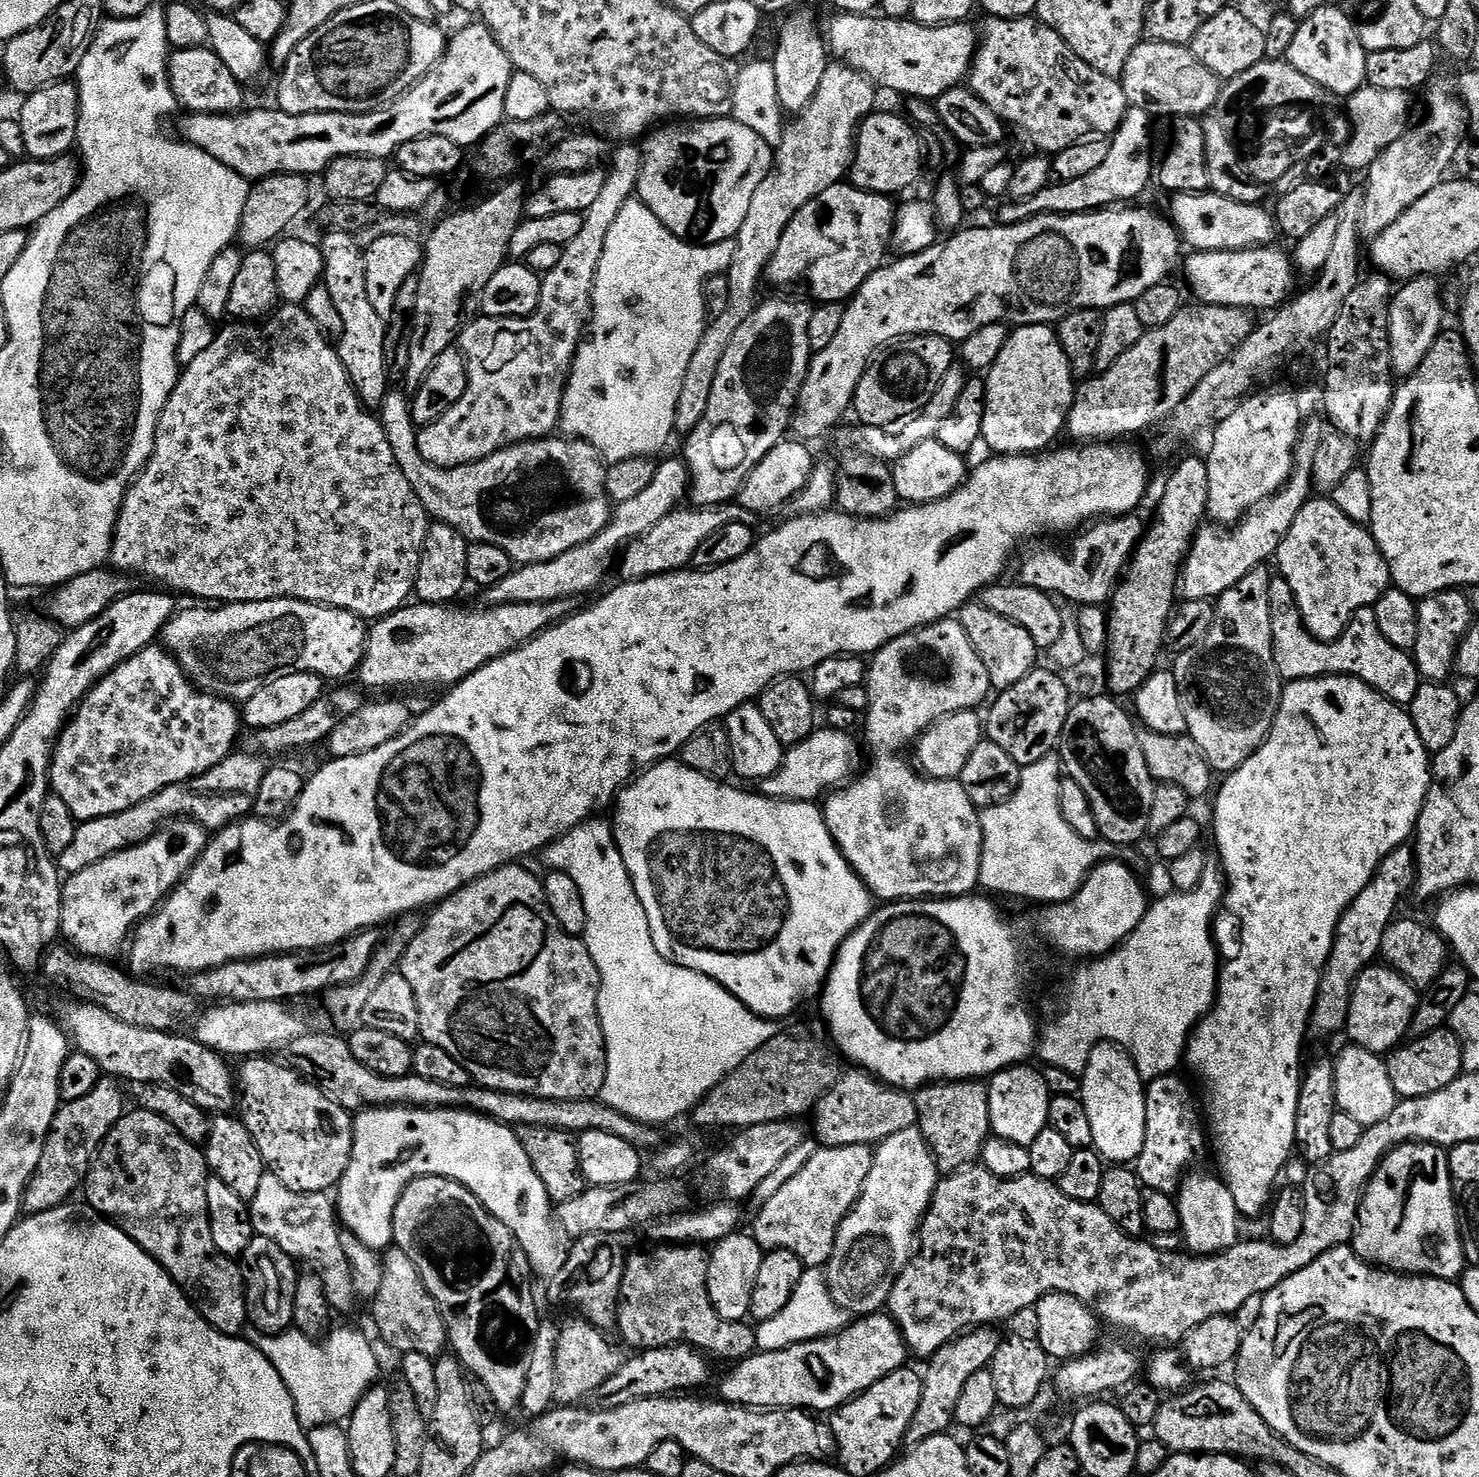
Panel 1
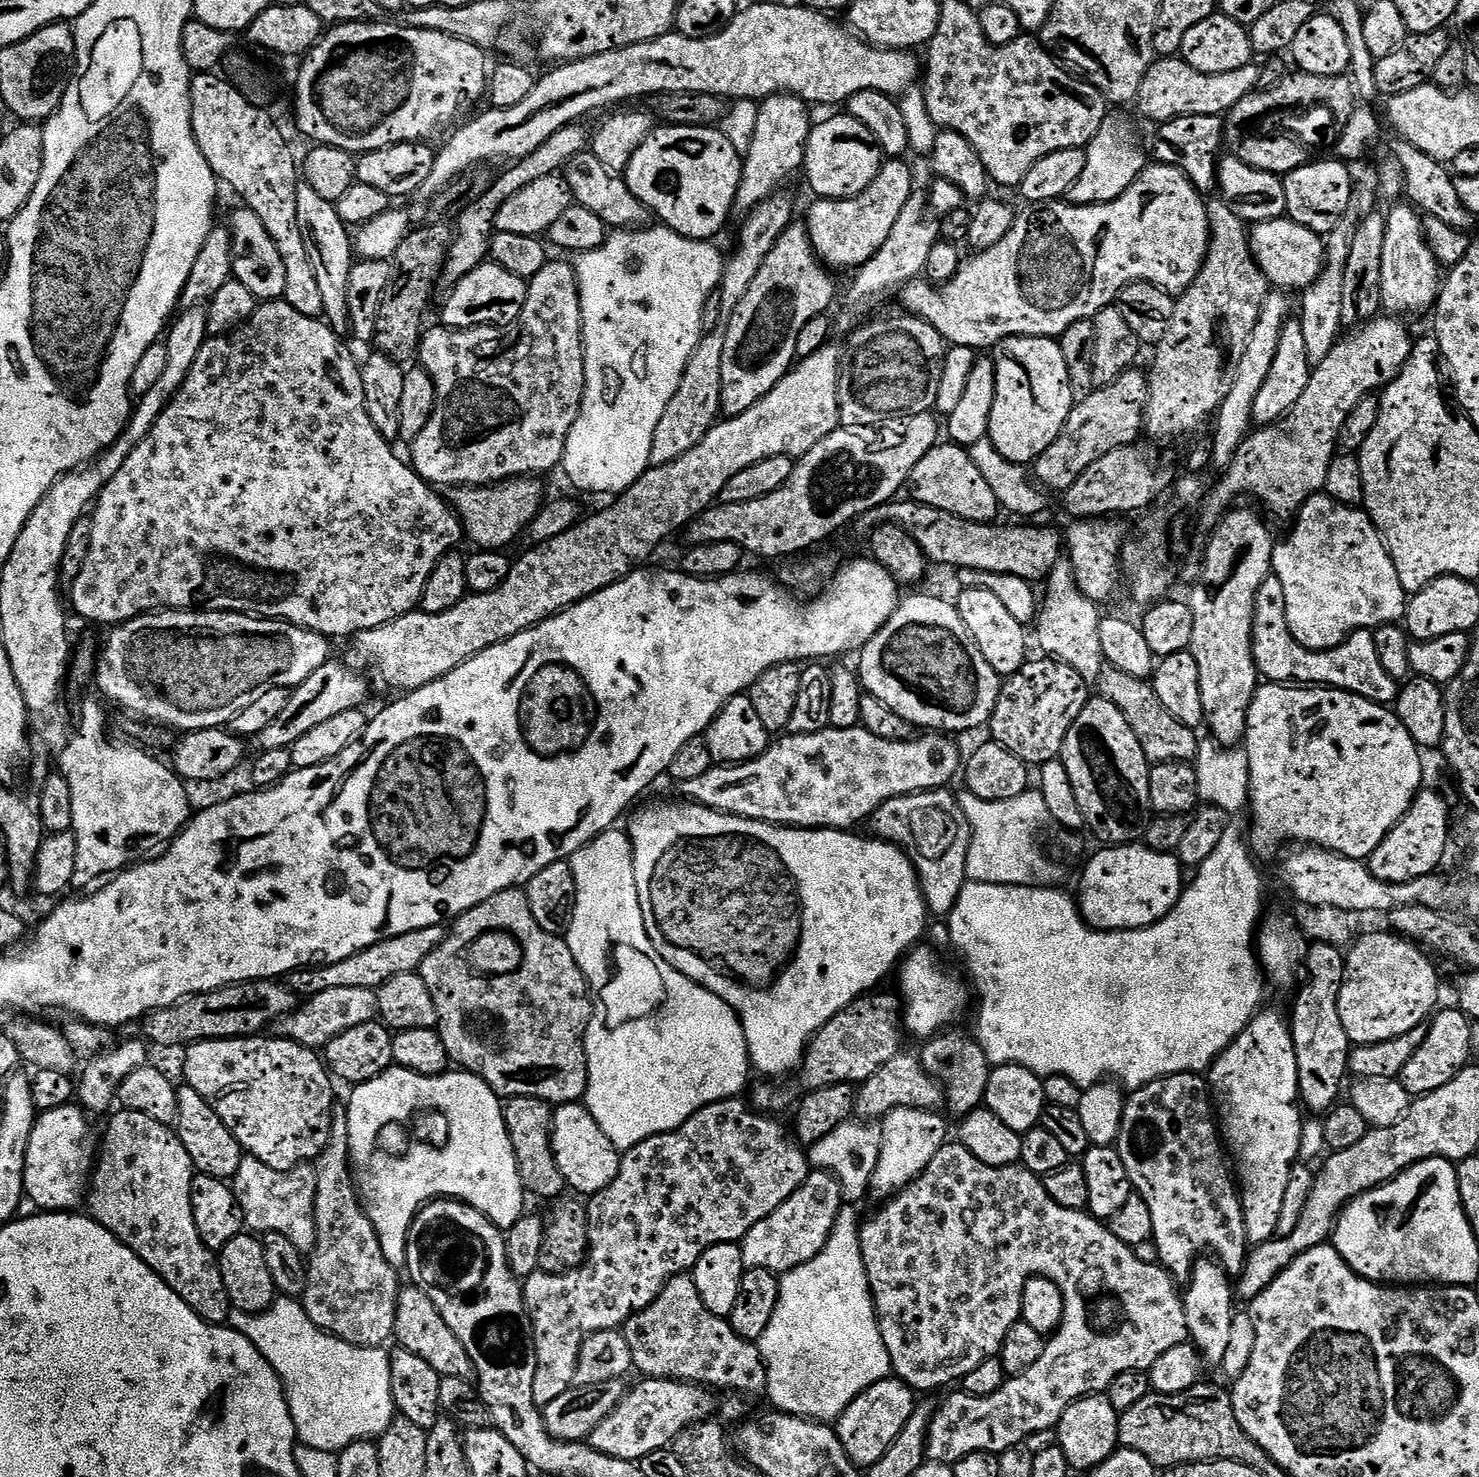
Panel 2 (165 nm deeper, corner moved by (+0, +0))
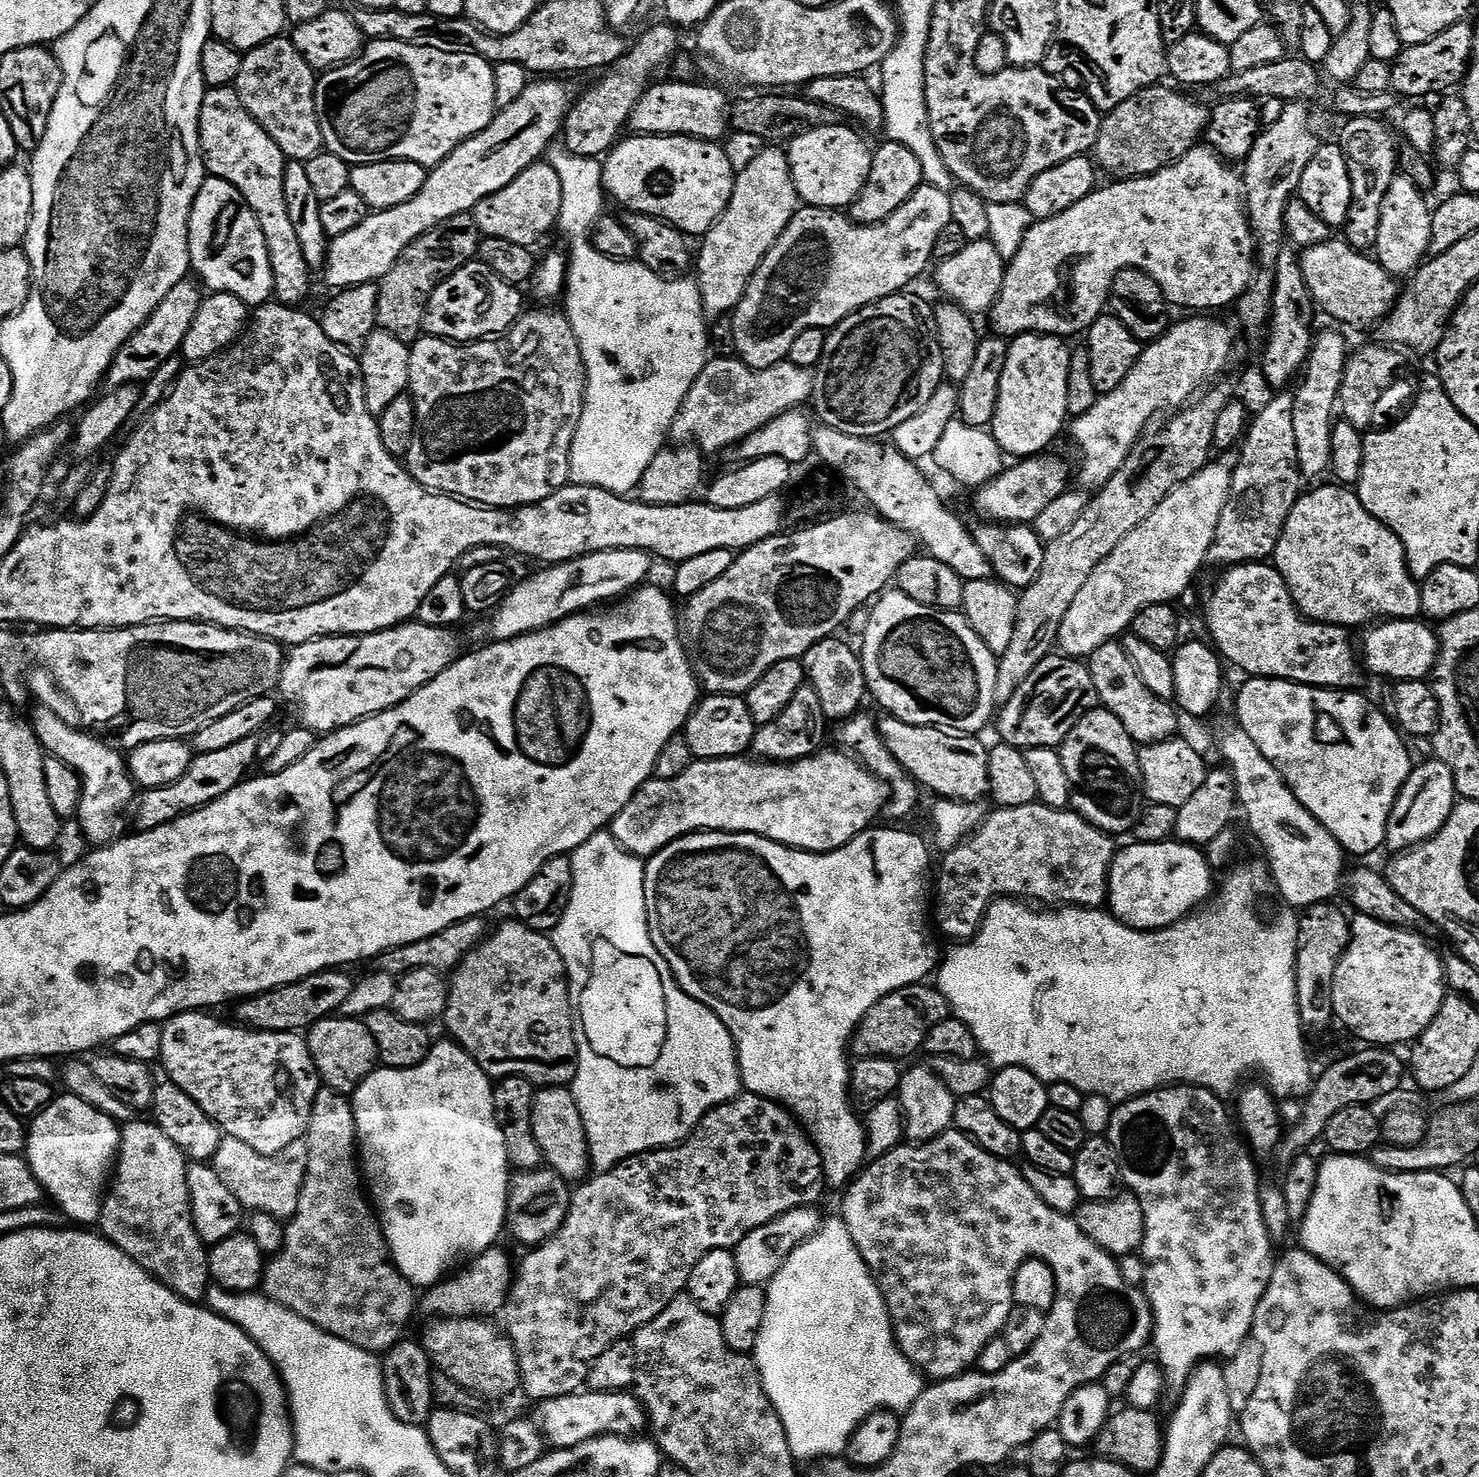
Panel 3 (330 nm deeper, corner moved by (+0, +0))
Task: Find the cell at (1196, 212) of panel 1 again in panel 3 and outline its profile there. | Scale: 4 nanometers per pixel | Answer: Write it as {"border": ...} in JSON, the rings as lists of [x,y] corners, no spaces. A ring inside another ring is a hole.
{"border":[[[1333,238],[1303,249],[1300,265],[1313,305],[1319,311],[1321,308],[1326,315],[1333,316],[1338,323],[1349,324],[1352,328],[1375,329],[1381,320],[1391,314],[1402,291],[1397,277],[1388,273],[1379,260],[1361,249],[1353,248],[1343,238]]]}

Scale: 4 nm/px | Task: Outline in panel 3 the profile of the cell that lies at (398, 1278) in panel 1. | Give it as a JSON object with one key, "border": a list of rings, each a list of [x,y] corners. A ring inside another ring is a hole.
{"border":[[[484,1318],[470,1320],[433,1319],[422,1343],[435,1371],[454,1378],[458,1386],[470,1390],[486,1402],[500,1400],[520,1388],[520,1367],[511,1340],[495,1323]]]}

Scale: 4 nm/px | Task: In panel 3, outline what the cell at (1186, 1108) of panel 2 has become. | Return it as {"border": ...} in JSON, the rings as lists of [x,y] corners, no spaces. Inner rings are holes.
{"border":[[[1177,1084],[1175,1086],[1169,1086],[1166,1088],[1157,1088],[1154,1092],[1147,1092],[1144,1096],[1135,1096],[1132,1100],[1126,1100],[1123,1104],[1119,1105],[1113,1111],[1112,1121],[1108,1127],[1106,1133],[1106,1139],[1112,1144],[1112,1148],[1116,1151],[1116,1161],[1120,1164],[1120,1179],[1126,1185],[1127,1191],[1133,1192],[1138,1199],[1142,1202],[1142,1214],[1146,1218],[1146,1230],[1144,1231],[1144,1241],[1140,1247],[1139,1255],[1144,1257],[1144,1283],[1142,1285],[1142,1291],[1144,1296],[1148,1299],[1148,1305],[1152,1311],[1152,1339],[1150,1341],[1150,1348],[1156,1351],[1156,1356],[1154,1356],[1155,1363],[1160,1365],[1160,1369],[1164,1372],[1164,1383],[1169,1389],[1175,1388],[1175,1390],[1184,1389],[1187,1385],[1188,1376],[1191,1375],[1193,1370],[1199,1364],[1205,1361],[1215,1361],[1216,1356],[1221,1356],[1221,1358],[1227,1358],[1235,1354],[1238,1350],[1238,1346],[1242,1346],[1242,1342],[1249,1339],[1250,1333],[1252,1331],[1252,1323],[1254,1322],[1254,1314],[1258,1310],[1258,1302],[1262,1302],[1262,1294],[1266,1294],[1268,1289],[1268,1283],[1272,1277],[1272,1269],[1274,1267],[1274,1255],[1272,1256],[1272,1248],[1274,1248],[1274,1241],[1270,1238],[1268,1233],[1268,1227],[1264,1221],[1264,1216],[1262,1215],[1262,1206],[1260,1205],[1260,1193],[1262,1191],[1262,1183],[1256,1177],[1256,1164],[1252,1159],[1254,1159],[1253,1153],[1250,1151],[1247,1143],[1242,1139],[1241,1133],[1238,1131],[1237,1125],[1234,1123],[1233,1117],[1230,1115],[1228,1117],[1228,1112],[1224,1109],[1225,1101],[1214,1095],[1210,1090],[1205,1088],[1195,1088],[1193,1084]]]}

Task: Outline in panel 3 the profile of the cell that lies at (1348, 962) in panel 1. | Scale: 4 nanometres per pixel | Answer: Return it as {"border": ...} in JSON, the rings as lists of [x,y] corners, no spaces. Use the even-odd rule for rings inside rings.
{"border":[[[1435,758],[1424,760],[1421,764],[1419,761],[1406,778],[1394,802],[1394,810],[1390,810],[1390,818],[1386,822],[1384,848],[1390,850],[1389,853],[1399,854],[1405,852],[1407,848],[1413,848],[1434,838],[1434,834],[1438,834],[1438,830],[1446,826],[1457,803],[1456,783],[1450,766]]]}

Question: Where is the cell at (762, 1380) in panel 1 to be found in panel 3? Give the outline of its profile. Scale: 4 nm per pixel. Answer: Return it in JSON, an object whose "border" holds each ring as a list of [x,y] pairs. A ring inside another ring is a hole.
{"border":[[[581,1390],[562,1398],[550,1398],[535,1405],[534,1419],[544,1435],[545,1441],[553,1449],[582,1446],[595,1436],[630,1436],[645,1431],[648,1413],[643,1404],[631,1391],[626,1392],[590,1392]]]}

